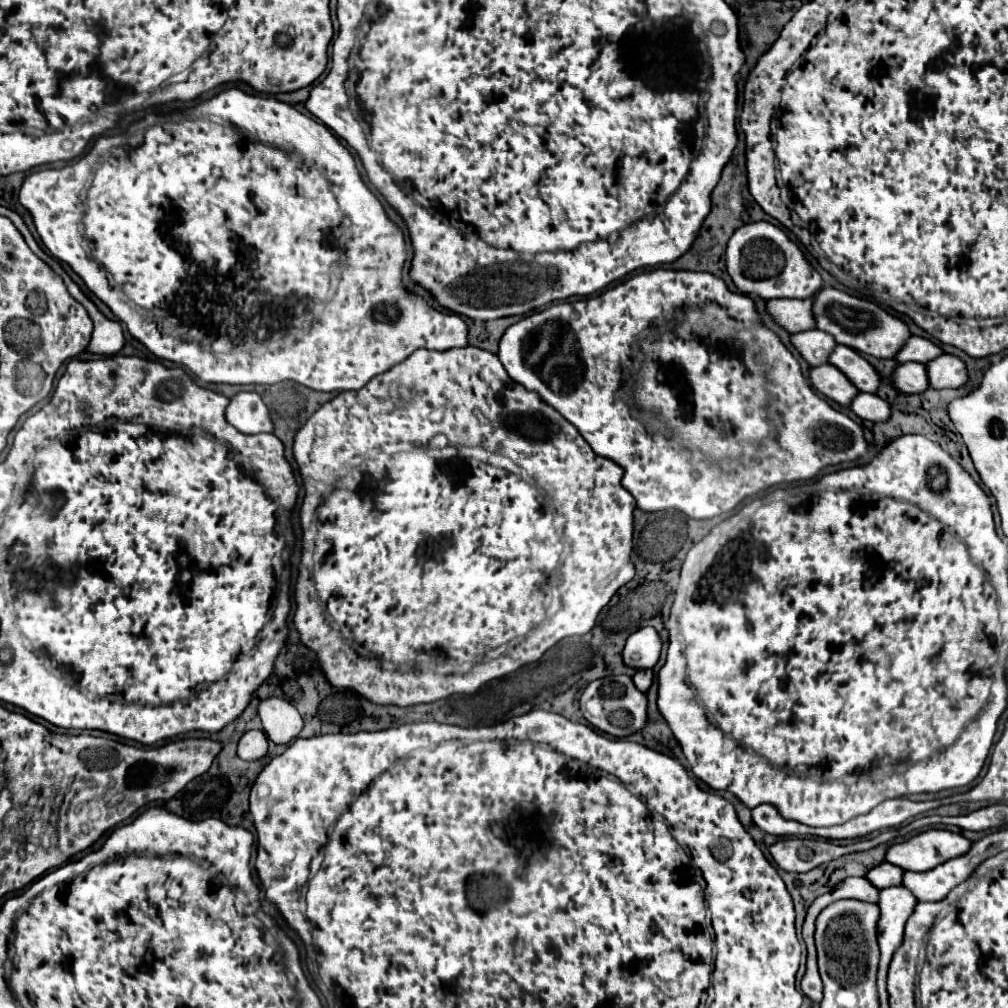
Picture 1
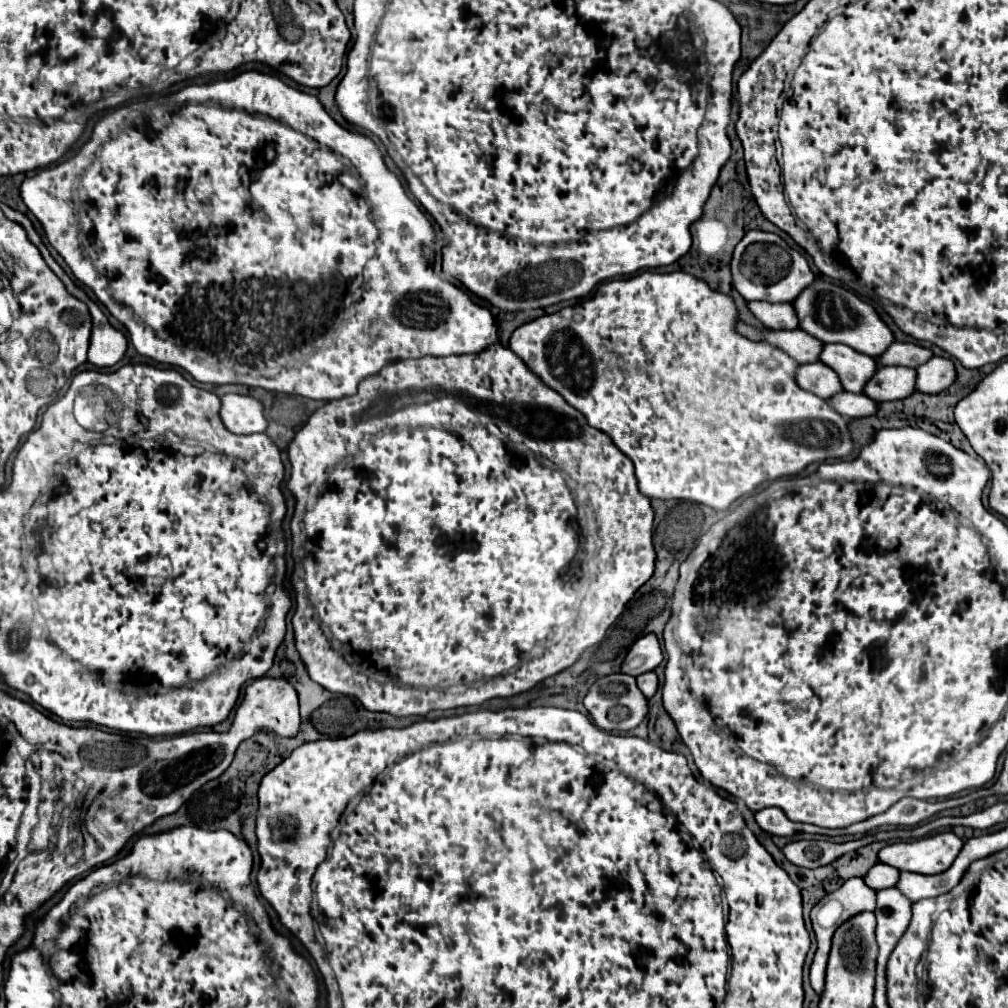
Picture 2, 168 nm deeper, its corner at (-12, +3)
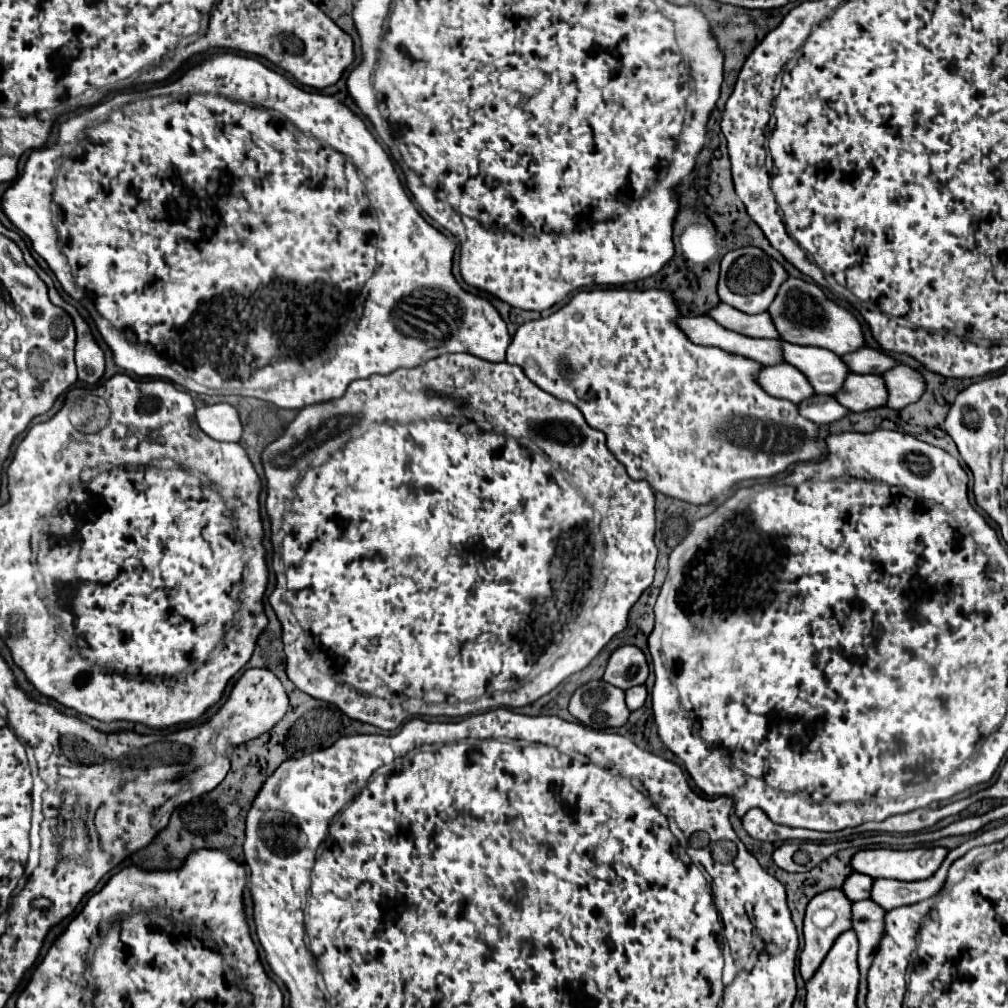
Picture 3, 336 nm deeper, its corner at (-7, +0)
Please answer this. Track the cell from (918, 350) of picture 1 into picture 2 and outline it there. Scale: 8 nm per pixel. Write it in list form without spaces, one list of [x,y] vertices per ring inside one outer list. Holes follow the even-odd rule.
[[[892,343],[888,347],[888,351],[884,351],[884,355],[876,357],[876,365],[894,365],[894,361],[898,361],[896,365],[904,365],[904,367],[920,367],[922,363],[926,363],[932,357],[932,351],[926,347],[920,347],[916,343]]]

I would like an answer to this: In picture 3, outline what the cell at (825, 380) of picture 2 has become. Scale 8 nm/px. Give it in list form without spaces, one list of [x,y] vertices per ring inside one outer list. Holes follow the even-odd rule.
[[[789,364],[765,366],[759,372],[759,384],[771,396],[785,398],[785,400],[791,400],[795,404],[799,404],[805,398],[811,398],[815,394],[811,382],[807,382],[807,376]]]

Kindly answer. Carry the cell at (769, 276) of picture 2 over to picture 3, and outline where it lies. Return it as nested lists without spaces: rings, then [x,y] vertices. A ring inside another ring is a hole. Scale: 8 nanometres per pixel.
[[[743,246],[737,250],[731,250],[721,260],[721,278],[719,278],[719,298],[725,304],[731,304],[747,314],[759,314],[767,312],[771,302],[775,300],[779,286],[789,278],[789,272],[771,256],[767,256],[765,250],[757,246]]]

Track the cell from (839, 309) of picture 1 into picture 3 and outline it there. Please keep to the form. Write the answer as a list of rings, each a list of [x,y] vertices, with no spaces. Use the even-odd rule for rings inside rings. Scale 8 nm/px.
[[[789,278],[769,308],[771,318],[775,318],[775,326],[779,330],[781,340],[801,346],[819,346],[827,348],[839,356],[855,352],[865,346],[863,328],[859,320],[843,306],[825,296],[825,292],[815,282],[805,282],[799,278]]]

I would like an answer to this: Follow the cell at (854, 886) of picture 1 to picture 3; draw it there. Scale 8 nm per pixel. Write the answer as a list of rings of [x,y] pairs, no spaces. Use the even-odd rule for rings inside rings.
[[[841,888],[835,890],[825,890],[821,894],[817,894],[809,904],[807,904],[805,911],[805,948],[799,956],[799,972],[803,976],[803,980],[811,980],[813,974],[817,972],[817,968],[821,966],[821,962],[825,960],[829,948],[833,946],[835,938],[851,928],[851,906],[853,902],[843,894]]]

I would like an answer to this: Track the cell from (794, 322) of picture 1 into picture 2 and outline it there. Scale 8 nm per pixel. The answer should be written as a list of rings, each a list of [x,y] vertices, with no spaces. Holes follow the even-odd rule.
[[[752,301],[752,303],[746,303],[746,307],[768,329],[796,329],[798,327],[798,317],[790,303]]]

